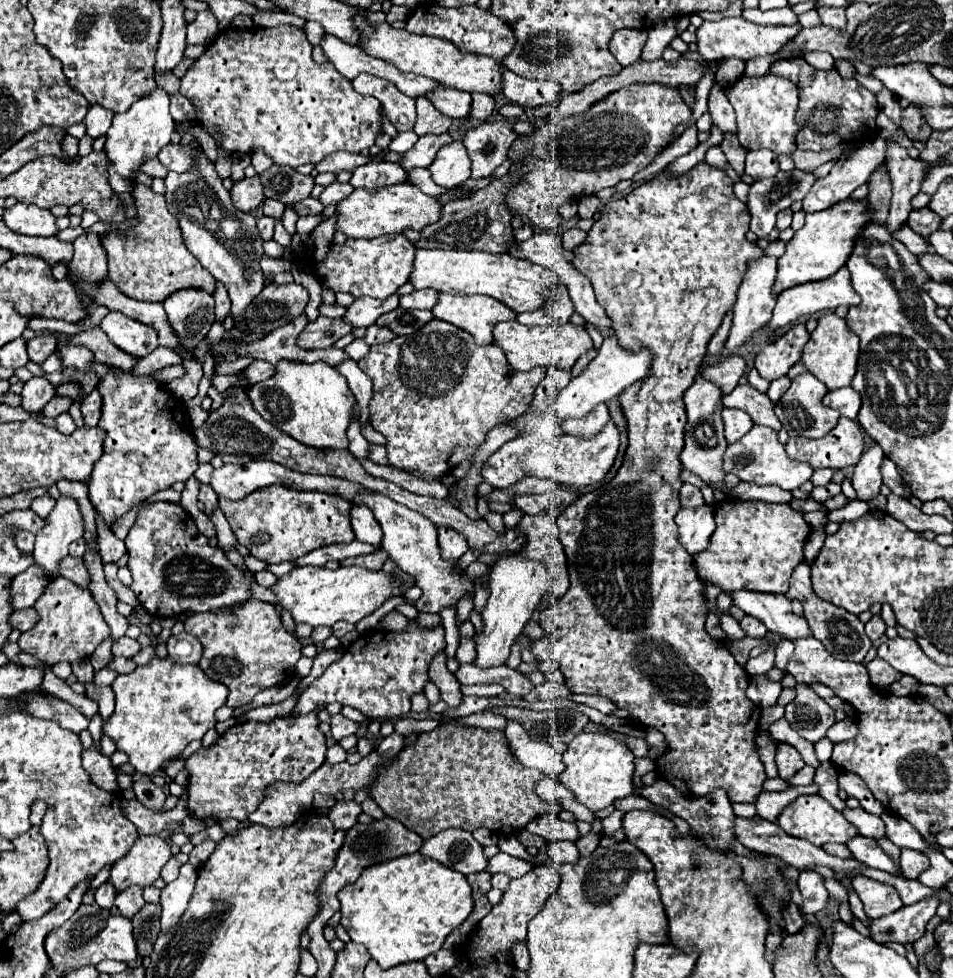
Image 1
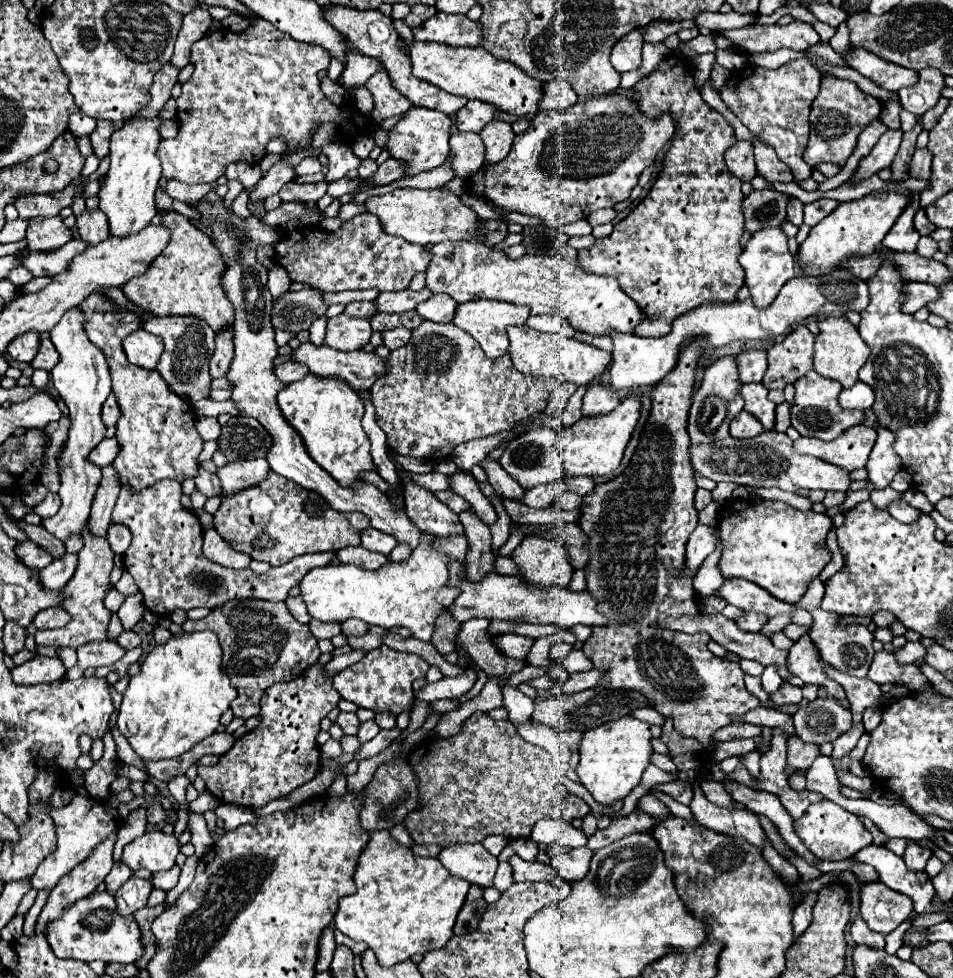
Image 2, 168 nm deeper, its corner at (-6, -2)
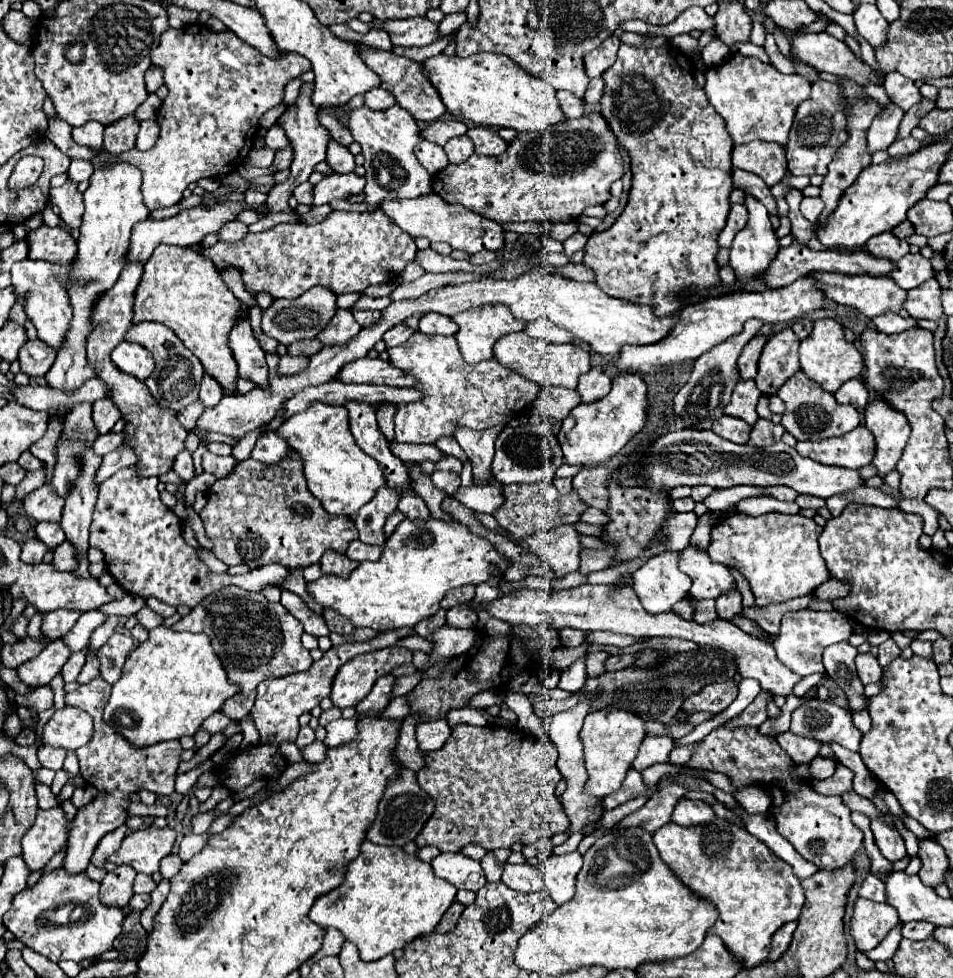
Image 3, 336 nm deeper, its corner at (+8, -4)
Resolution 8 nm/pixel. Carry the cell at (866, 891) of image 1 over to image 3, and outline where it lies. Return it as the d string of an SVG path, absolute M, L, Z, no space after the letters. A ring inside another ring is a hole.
M860 897L854 905L850 935L854 937L856 947L866 953L874 949L898 921L898 911L888 903L874 903Z

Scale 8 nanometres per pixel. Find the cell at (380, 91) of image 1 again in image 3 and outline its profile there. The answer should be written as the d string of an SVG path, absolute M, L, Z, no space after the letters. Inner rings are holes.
M376 87L374 91L368 91L364 95L364 105L368 109L388 109L394 103L396 103L394 97L390 93L386 93L386 89L382 89L382 87Z

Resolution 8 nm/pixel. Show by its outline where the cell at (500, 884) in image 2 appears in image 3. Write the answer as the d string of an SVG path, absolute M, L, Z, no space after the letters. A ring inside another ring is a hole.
M488 853L482 861L480 861L482 869L484 869L484 875L486 875L486 881L500 881L500 875L502 875L502 865L494 859L492 853Z

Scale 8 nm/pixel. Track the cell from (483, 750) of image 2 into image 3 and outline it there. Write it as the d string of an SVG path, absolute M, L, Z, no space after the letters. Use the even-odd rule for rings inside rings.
M456 725L442 749L424 755L424 767L416 773L420 787L434 799L434 813L426 821L414 843L418 847L434 845L440 851L452 853L462 851L462 847L466 847L468 843L476 843L488 851L494 851L498 847L510 849L516 841L530 845L542 837L568 831L570 819L566 817L562 803L554 795L556 785L562 777L556 767L556 759L558 751L552 741L538 743L520 729L498 725Z

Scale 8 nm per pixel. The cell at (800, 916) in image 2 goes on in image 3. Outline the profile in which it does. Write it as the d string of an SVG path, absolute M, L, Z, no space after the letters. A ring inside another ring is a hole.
M798 921L786 923L786 925L782 925L782 927L774 933L774 937L772 937L772 949L770 949L770 955L768 955L766 961L776 961L776 959L780 959L780 955L788 949L788 945L790 945L790 941L792 941L792 933L794 933L794 929L796 929L796 923L798 923Z

